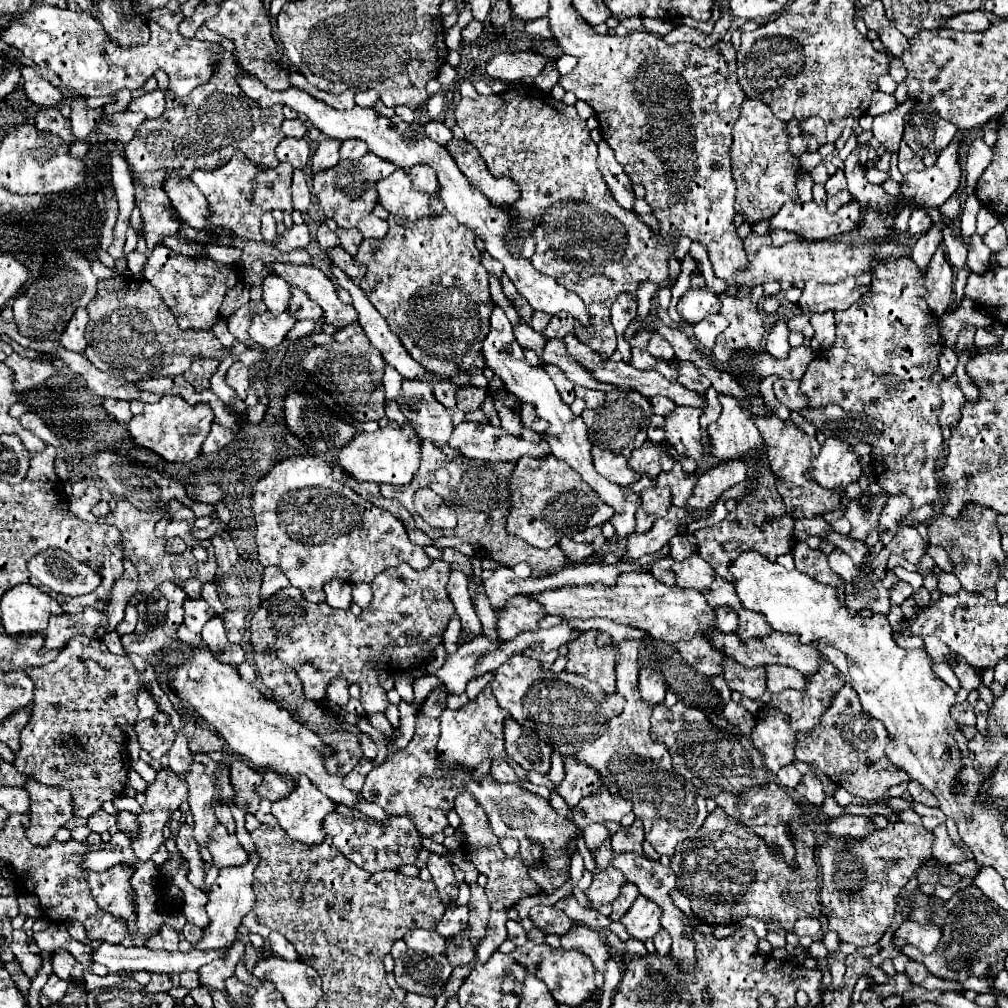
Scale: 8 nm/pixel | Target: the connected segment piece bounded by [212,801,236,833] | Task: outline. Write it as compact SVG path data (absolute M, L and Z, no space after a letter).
M214 801L214 803L212 803L212 809L214 809L218 821L220 821L220 823L230 831L230 833L234 833L236 825L234 825L234 817L232 817L230 807L228 807L226 803L222 803L222 801Z

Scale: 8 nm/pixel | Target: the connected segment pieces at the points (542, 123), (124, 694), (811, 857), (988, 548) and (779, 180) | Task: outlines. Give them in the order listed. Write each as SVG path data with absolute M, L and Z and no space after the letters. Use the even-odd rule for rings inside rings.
M514 85L498 95L490 95L490 97L484 97L480 95L478 99L460 99L460 103L456 105L456 125L464 131L466 139L480 151L482 159L486 161L488 169L492 175L496 177L508 177L508 179L514 179L514 183L520 187L520 197L516 203L512 205L502 205L502 209L506 213L512 213L516 211L516 221L532 221L534 223L534 243L536 243L536 253L532 255L532 265L548 275L548 277L554 277L558 279L562 273L572 273L572 271L578 271L578 273L600 273L600 275L606 275L608 279L614 279L616 283L638 283L638 281L652 281L656 285L662 285L662 283L670 283L670 287L674 285L674 277L668 273L668 255L676 253L678 249L678 243L676 241L666 241L668 235L662 235L660 231L654 231L650 229L646 223L640 221L640 217L634 213L634 211L626 211L622 207L618 207L618 203L614 203L614 197L610 195L610 189L606 187L606 181L602 179L602 173L598 171L598 165L596 165L596 159L598 159L598 147L596 143L592 141L590 137L590 129L586 125L586 121L582 121L576 113L576 107L574 105L566 105L564 101L558 101L554 99L550 93L534 87L534 85Z
M78 635L70 639L52 663L26 669L26 673L36 685L34 711L30 713L30 723L22 729L21 747L13 765L20 773L31 775L42 784L68 789L72 793L74 813L78 817L90 817L106 802L104 783L114 787L116 799L120 795L120 781L124 781L130 767L126 733L120 731L114 719L138 717L136 699L140 689L146 689L140 671L128 655L114 655L100 639ZM68 737L76 737L86 751L84 759L72 759L70 765L60 747ZM52 773L62 773L62 777L52 777Z
M716 807L698 829L698 835L686 839L682 845L676 847L676 853L670 859L670 867L676 873L676 889L686 895L692 903L692 911L698 919L708 925L736 925L746 917L758 917L762 921L778 921L786 931L792 931L792 925L802 917L820 917L822 903L820 903L820 875L815 859L816 840L814 832L802 827L800 821L792 823L794 833L798 835L795 845L794 863L798 869L790 869L782 855L776 849L770 849L750 827L734 821L728 817L720 807Z
M970 503L970 507L966 507L958 519L950 519L940 511L928 523L930 545L940 545L948 551L954 563L954 575L960 579L962 589L966 591L982 593L984 589L992 589L1000 579L1000 569L1006 555L1000 547L1000 531L996 527L996 517L996 511L990 511L988 507L978 507L978 503Z
M746 99L740 109L740 117L734 123L732 129L732 175L736 181L736 211L744 215L748 223L758 223L762 219L770 219L786 201L796 201L796 171L800 167L800 161L788 151L786 145L786 131L784 121L774 117L770 107L762 101Z

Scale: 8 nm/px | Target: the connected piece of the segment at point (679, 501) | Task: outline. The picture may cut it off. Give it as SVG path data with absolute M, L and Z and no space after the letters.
M676 461L672 471L658 475L656 485L668 485L672 491L672 503L674 505L686 505L694 491L694 483L698 483L698 473L684 473L682 463Z

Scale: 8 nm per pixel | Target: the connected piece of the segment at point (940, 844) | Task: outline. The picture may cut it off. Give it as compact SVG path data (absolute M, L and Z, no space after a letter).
M938 825L934 831L934 843L932 843L932 857L936 861L942 861L942 863L960 863L960 861L966 861L966 853L956 845L952 843L948 831L946 831L946 825Z

